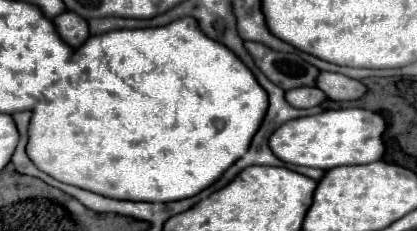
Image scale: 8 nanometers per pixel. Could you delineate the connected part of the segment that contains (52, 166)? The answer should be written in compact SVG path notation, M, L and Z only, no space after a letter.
M178 18L166 26L158 28L140 28L140 30L110 30L98 36L90 36L82 46L72 48L70 60L62 66L62 70L52 78L52 86L38 92L38 104L32 110L34 118L30 118L28 126L28 144L26 154L28 158L48 176L52 176L58 182L78 186L82 190L116 198L116 200L134 200L134 202L172 202L182 200L198 194L200 190L208 188L226 168L230 168L250 146L250 140L254 132L258 130L258 124L262 122L266 108L268 108L268 96L264 88L256 82L254 74L230 52L228 48L222 48L218 42L210 40L208 36L202 36L198 32L198 24L190 18Z

